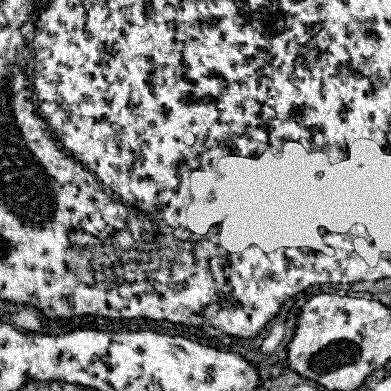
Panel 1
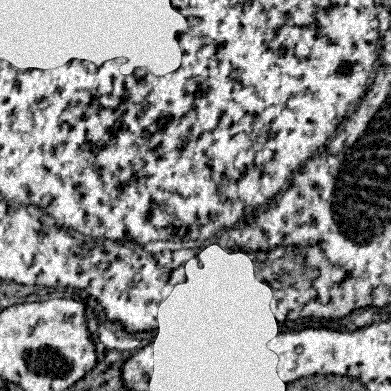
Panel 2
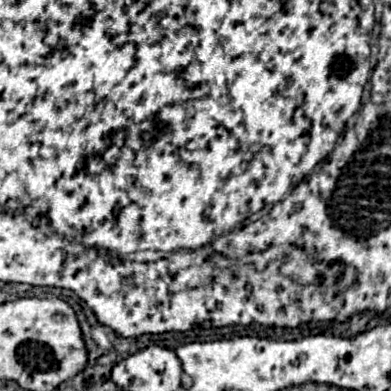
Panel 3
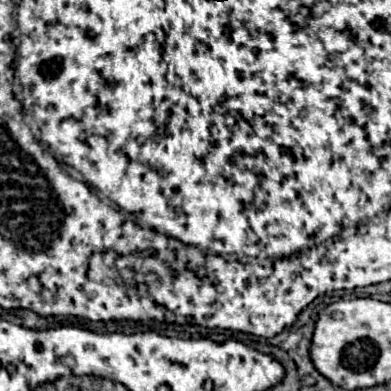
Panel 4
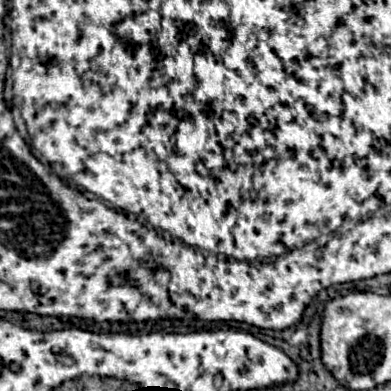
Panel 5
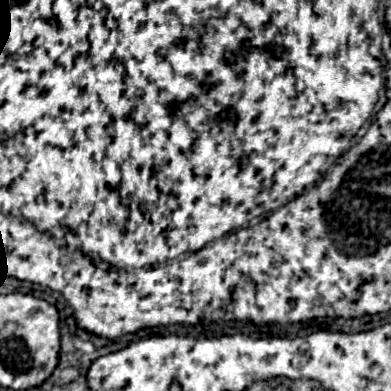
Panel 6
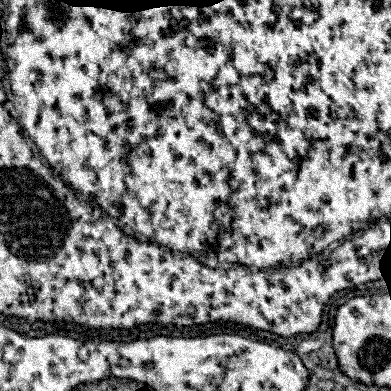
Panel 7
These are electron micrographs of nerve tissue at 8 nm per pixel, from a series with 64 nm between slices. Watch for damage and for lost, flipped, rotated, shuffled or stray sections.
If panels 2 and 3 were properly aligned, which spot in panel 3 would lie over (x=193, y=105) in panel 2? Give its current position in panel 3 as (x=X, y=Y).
(x=190, y=113)

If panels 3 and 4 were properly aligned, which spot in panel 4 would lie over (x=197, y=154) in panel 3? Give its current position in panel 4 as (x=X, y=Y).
(x=189, y=146)

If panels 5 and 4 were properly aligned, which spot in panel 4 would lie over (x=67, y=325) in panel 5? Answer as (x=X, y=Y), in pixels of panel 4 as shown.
(x=62, y=324)

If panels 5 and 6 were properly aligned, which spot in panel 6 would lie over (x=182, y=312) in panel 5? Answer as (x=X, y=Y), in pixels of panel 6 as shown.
(x=211, y=315)

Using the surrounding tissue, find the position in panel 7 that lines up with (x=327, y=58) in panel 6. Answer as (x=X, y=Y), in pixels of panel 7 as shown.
(x=65, y=55)

